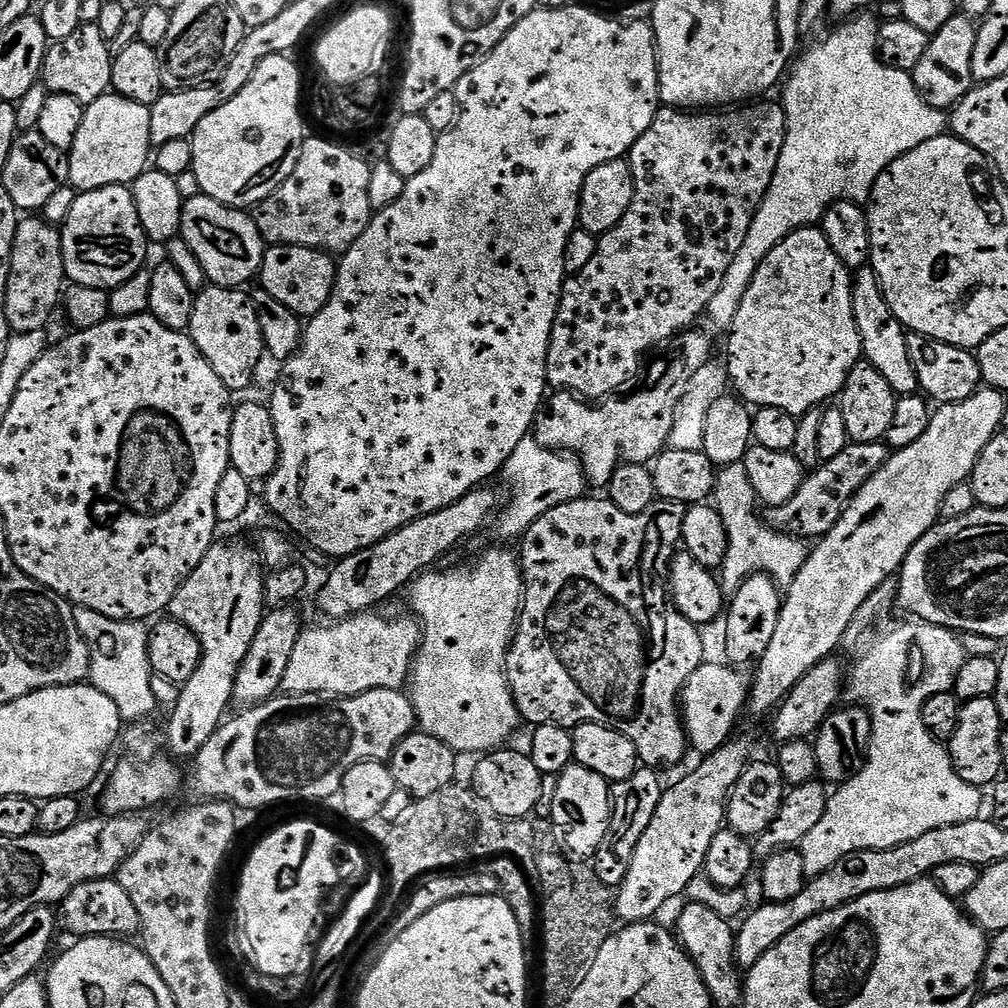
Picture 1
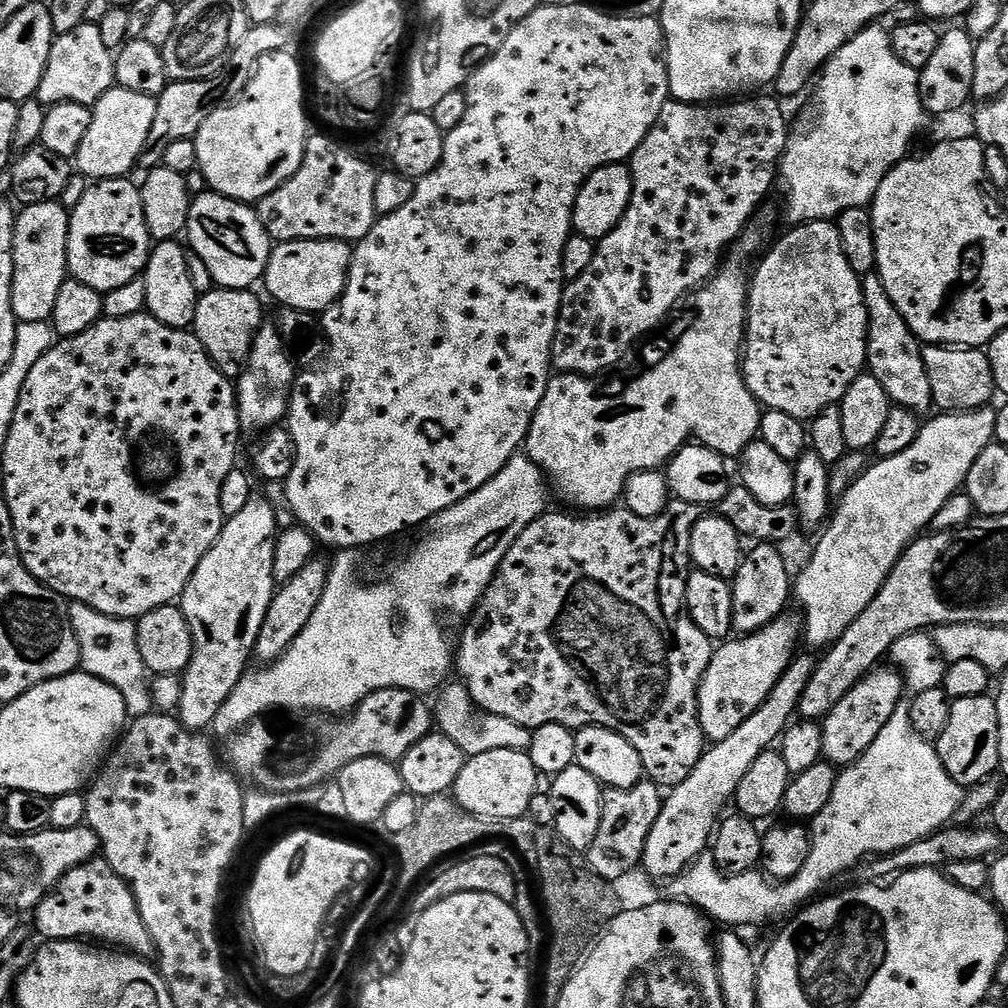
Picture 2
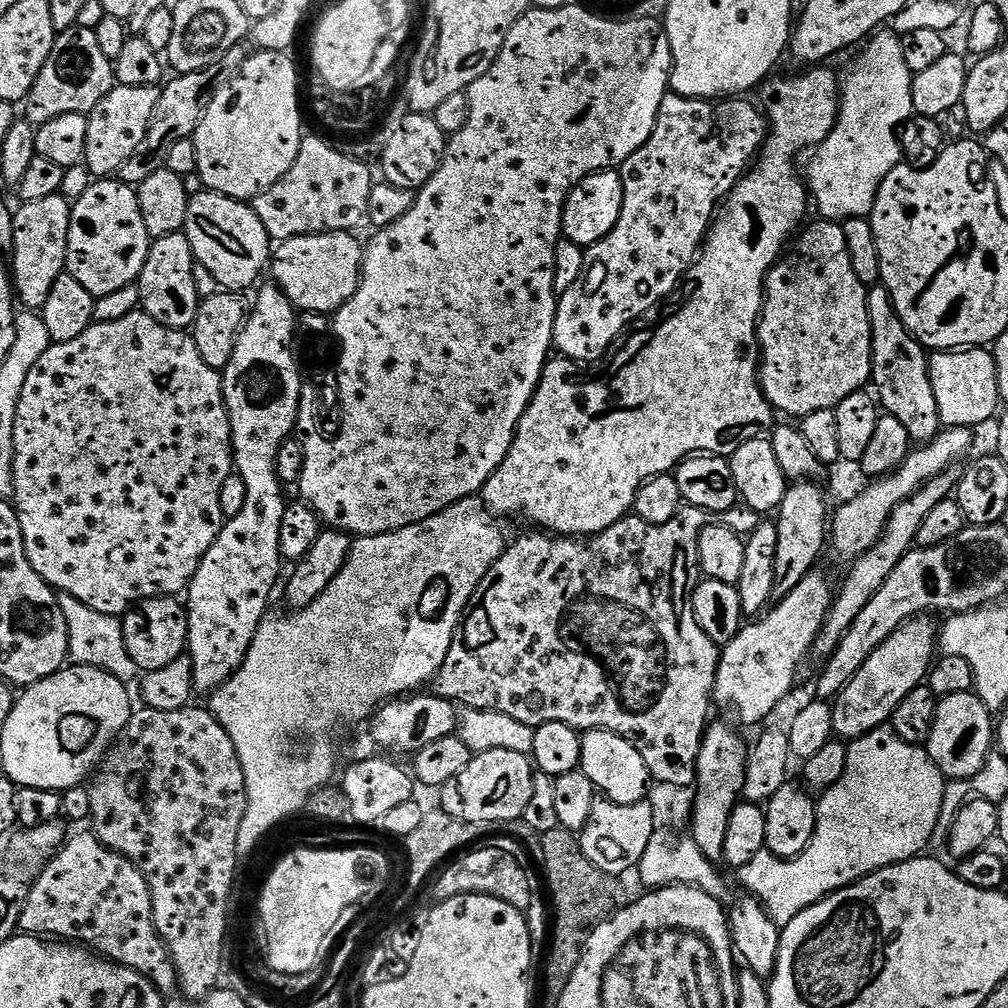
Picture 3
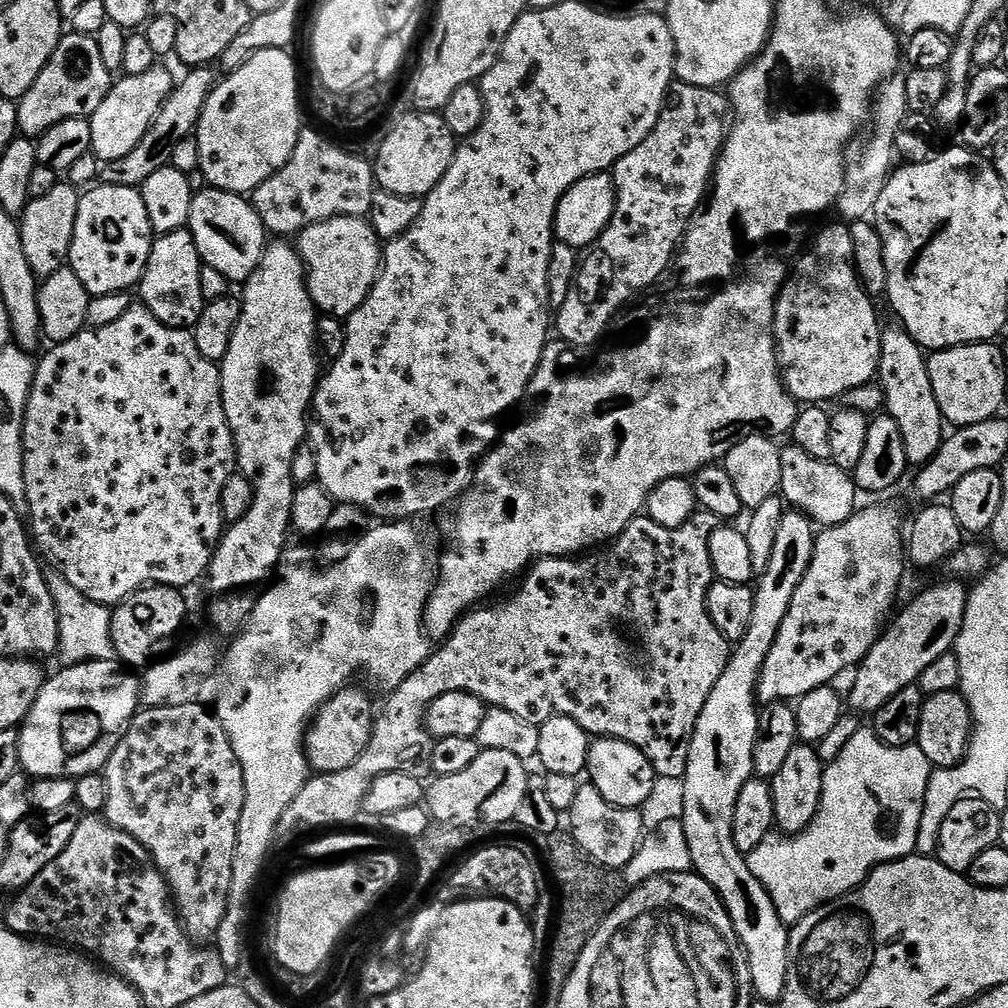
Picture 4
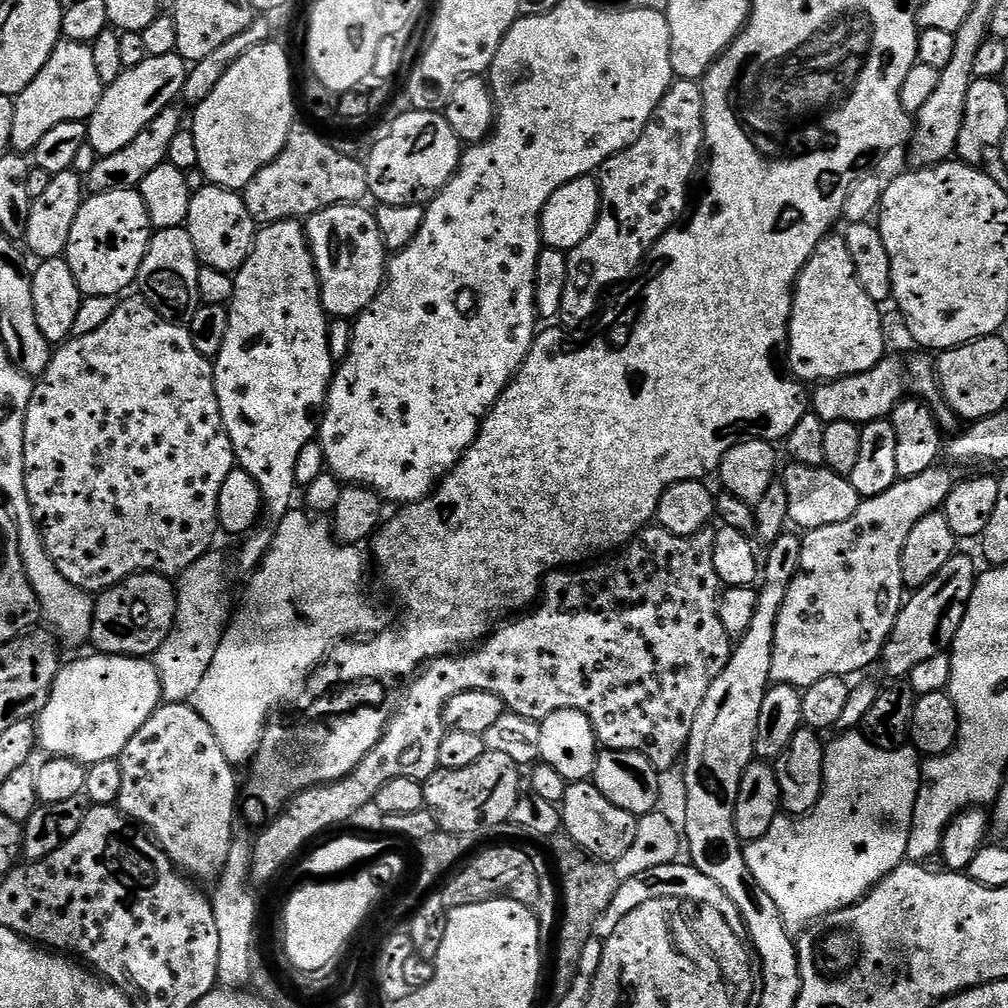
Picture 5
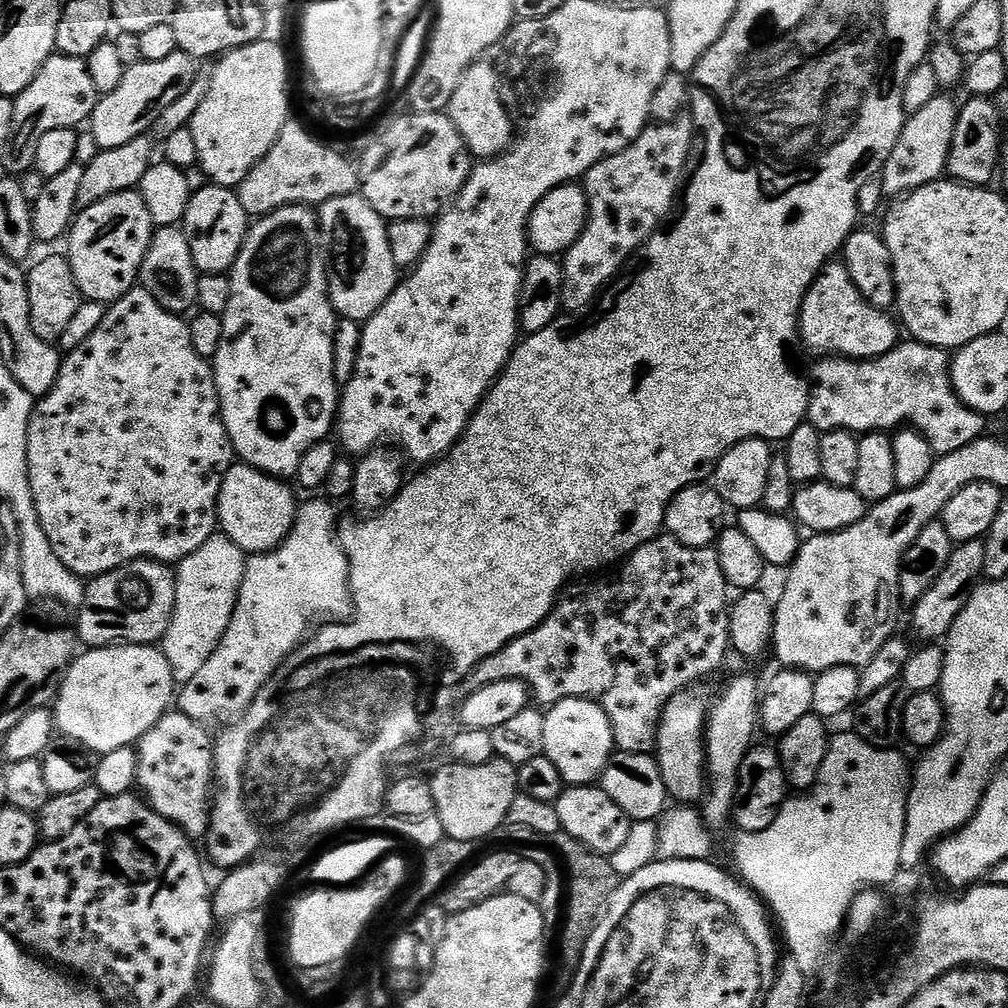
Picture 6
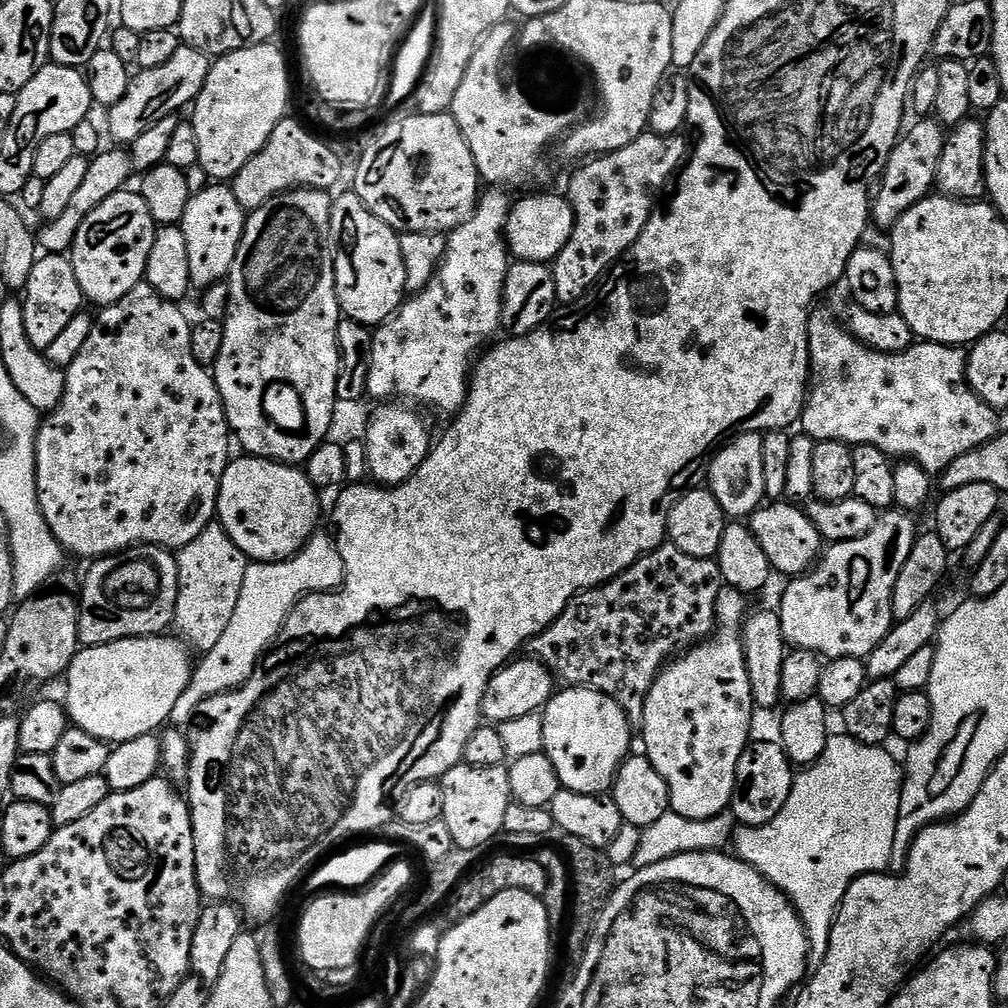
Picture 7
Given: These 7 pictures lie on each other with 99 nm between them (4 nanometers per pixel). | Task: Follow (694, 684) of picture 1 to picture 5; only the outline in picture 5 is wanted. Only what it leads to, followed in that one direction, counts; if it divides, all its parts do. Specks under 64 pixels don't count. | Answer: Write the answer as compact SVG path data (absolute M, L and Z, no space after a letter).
M943 466L926 470L926 474L901 478L886 494L867 497L854 518L846 518L846 522L834 526L813 528L803 537L800 568L788 588L776 623L772 684L789 684L791 688L803 690L814 686L814 682L822 682L822 678L852 678L855 672L881 659L884 643L891 638L898 614L906 603L902 546L906 546L906 538L910 538L910 530L914 530L919 520L943 509L953 487L954 479Z

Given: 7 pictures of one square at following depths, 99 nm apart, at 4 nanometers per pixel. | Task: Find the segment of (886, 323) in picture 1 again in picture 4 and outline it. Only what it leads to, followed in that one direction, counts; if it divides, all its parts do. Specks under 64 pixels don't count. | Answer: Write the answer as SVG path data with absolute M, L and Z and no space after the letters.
M903 326L885 327L880 334L880 371L878 383L884 393L883 407L887 415L898 422L902 430L902 443L906 446L909 465L923 466L938 454L946 439L946 421L938 410L938 398L934 398L934 386L930 386L930 374L925 349Z

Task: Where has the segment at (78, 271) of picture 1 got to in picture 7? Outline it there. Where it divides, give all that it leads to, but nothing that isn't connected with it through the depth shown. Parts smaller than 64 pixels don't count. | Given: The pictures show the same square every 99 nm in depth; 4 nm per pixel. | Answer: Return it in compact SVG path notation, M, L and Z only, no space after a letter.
M136 190L116 192L110 198L106 198L102 206L95 208L86 218L86 222L78 226L78 234L70 249L70 259L74 266L74 274L78 278L81 297L85 301L93 300L96 306L107 306L118 302L123 296L130 294L134 286L142 283L150 258L150 246L154 246L157 227L157 222L150 214L150 210L146 210L146 202Z

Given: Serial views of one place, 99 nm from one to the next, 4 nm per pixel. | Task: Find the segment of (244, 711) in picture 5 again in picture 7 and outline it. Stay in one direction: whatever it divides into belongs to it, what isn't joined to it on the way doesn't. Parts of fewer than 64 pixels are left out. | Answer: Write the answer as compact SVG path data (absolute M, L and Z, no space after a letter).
M317 534L308 539L301 552L288 560L276 560L273 564L249 563L246 578L242 582L242 594L238 594L238 606L222 639L214 650L203 653L192 669L192 677L182 690L182 698L174 705L171 727L184 730L196 717L196 707L206 698L241 688L256 669L261 656L273 647L272 639L281 635L286 618L301 596L314 592L331 592L344 583L344 563L331 535Z

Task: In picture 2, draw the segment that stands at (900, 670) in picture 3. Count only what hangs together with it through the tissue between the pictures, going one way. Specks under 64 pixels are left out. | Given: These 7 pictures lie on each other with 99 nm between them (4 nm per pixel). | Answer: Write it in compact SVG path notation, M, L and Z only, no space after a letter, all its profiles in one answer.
M877 667L861 678L852 687L850 694L846 694L846 698L842 698L842 702L838 702L838 706L834 706L834 710L830 710L824 717L822 750L825 761L835 766L847 766L858 762L858 758L862 758L862 754L866 754L866 750L870 750L874 738L878 738L878 734L882 734L882 726L886 726L886 722L890 722L894 710L901 707L903 700L900 699L906 696L903 675L895 667L884 667Z

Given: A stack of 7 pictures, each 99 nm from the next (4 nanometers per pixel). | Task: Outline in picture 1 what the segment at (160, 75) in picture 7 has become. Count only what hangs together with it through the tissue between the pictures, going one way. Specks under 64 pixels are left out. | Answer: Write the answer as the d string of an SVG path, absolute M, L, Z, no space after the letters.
M106 94L85 107L82 126L78 126L78 138L74 138L74 146L68 156L68 184L75 188L77 193L93 192L115 184L131 185L132 181L149 167L153 152L149 105L127 100L124 96Z

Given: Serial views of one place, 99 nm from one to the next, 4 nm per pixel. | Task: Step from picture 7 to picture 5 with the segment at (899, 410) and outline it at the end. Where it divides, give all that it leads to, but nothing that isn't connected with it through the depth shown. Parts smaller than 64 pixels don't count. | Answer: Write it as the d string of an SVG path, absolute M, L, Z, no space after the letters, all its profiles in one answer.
M928 354L920 355L924 356L912 356L905 364L900 360L885 358L880 361L878 366L874 366L862 374L843 376L840 380L821 383L811 393L811 411L824 419L825 424L845 420L863 426L875 420L891 417L901 400L911 394L913 397L923 400L932 409L937 422L940 423L941 429L945 433L955 433L958 417L953 414L952 408L945 402L944 395L940 392L933 357Z

